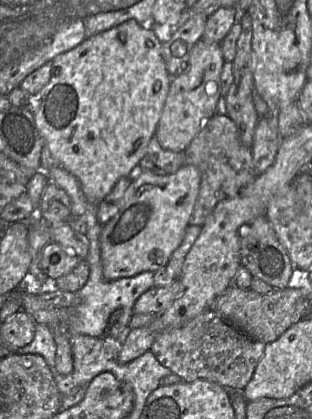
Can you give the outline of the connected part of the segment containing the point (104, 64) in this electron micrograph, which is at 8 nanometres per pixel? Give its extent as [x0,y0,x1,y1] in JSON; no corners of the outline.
[33,19,173,205]

